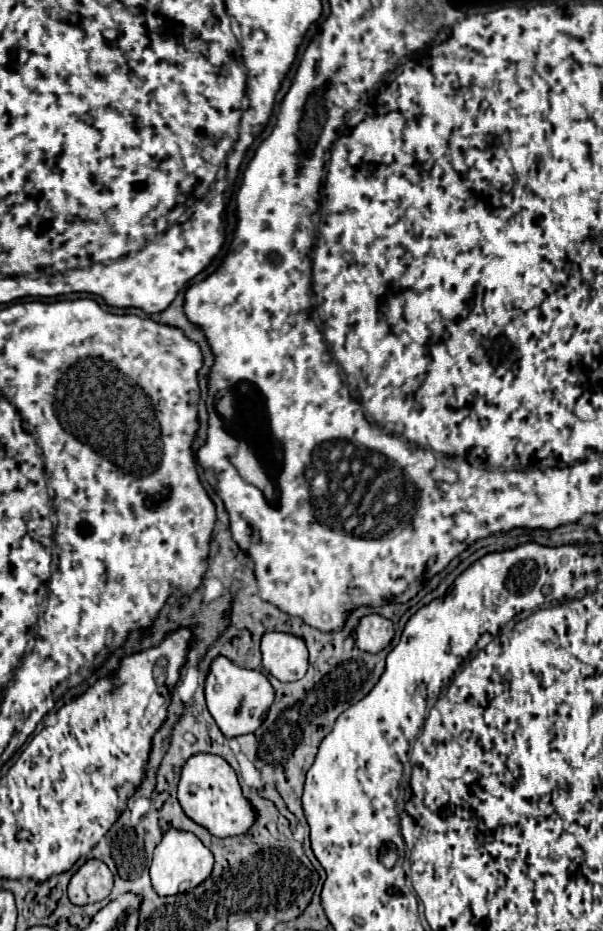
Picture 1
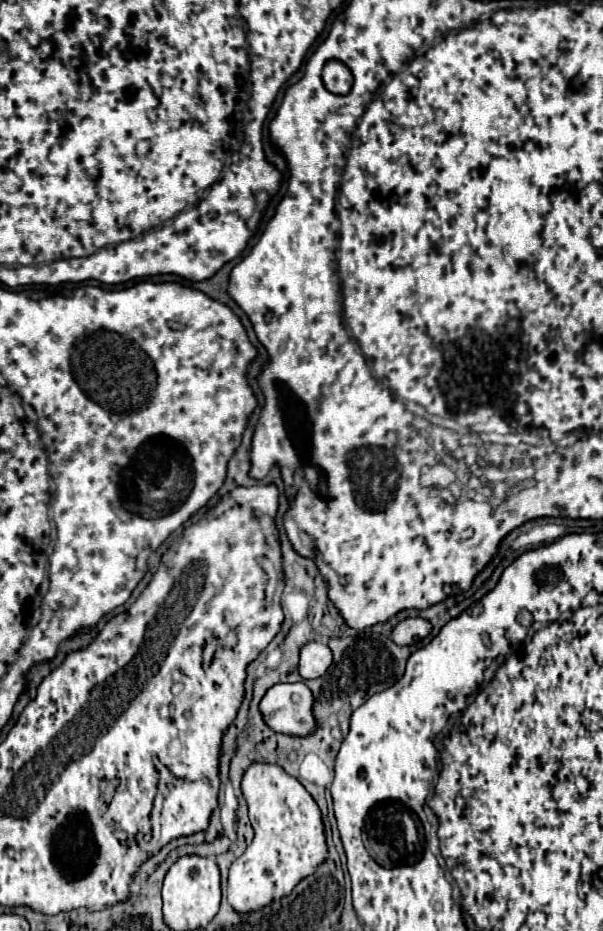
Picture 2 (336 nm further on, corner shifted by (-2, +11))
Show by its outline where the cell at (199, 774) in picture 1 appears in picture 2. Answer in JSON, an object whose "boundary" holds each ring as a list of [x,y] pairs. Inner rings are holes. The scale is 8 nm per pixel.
{"boundary":[[[254,763],[244,773],[242,793],[246,797],[250,823],[252,823],[256,835],[254,835],[254,841],[248,845],[246,853],[230,865],[228,903],[232,905],[234,911],[248,913],[248,911],[258,911],[258,909],[266,907],[268,903],[274,901],[274,897],[282,899],[282,897],[290,895],[292,889],[300,883],[300,879],[312,875],[326,861],[328,847],[326,847],[326,833],[324,833],[322,815],[320,815],[316,801],[304,789],[304,785],[296,777],[290,777],[282,767]]]}

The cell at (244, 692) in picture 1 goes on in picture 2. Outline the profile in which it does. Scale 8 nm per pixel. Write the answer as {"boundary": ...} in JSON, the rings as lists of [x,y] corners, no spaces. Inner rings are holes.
{"boundary":[[[304,683],[274,685],[260,703],[266,725],[294,737],[306,737],[316,731],[318,723],[312,715],[312,707],[312,691]]]}

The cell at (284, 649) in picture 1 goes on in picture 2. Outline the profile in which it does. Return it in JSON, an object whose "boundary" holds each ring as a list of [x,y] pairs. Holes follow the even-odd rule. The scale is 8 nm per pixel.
{"boundary":[[[310,641],[300,651],[300,665],[298,671],[304,679],[318,679],[322,677],[328,667],[332,665],[332,651],[322,641]]]}

